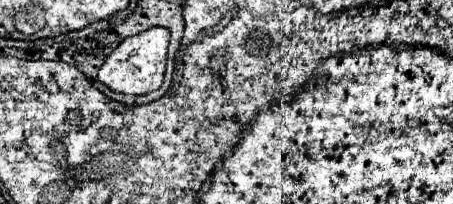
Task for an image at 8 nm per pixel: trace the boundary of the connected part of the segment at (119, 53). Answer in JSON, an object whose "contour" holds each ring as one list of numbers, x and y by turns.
{"contour":[[150,28,138,36,126,38,102,64,98,72,98,80,106,84,112,92,118,94,148,94,162,86,164,80,164,66,166,66,166,50,168,50,168,30,166,28]]}

